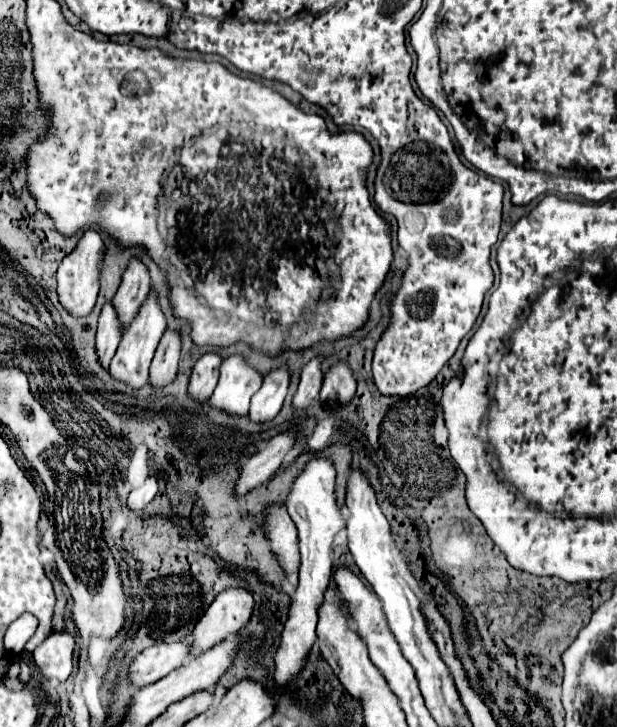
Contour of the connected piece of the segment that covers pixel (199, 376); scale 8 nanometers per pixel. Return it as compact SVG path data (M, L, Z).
M205 354L197 360L187 386L187 394L195 402L205 404L209 400L209 396L213 394L213 388L217 386L219 366L221 366L221 358L217 354Z

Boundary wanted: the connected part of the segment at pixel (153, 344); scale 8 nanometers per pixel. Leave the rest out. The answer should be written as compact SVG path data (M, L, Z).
M149 294L145 304L141 306L141 312L137 314L137 320L133 320L131 328L123 334L123 338L119 342L119 348L117 348L113 362L111 362L111 368L109 368L111 376L115 380L131 386L133 390L143 388L149 382L149 364L153 360L155 348L157 348L163 332L165 332L165 316L163 316L159 304L155 302L155 296Z

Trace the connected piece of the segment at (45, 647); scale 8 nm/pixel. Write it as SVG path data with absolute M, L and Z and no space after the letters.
M53 632L53 636L45 638L35 652L35 664L45 680L59 680L65 682L73 672L73 648L75 638L67 632Z

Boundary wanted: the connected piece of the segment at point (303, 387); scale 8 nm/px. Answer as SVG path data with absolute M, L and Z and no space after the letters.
M313 358L303 374L301 374L301 382L297 388L297 394L293 396L293 410L305 410L309 408L309 404L317 398L319 390L323 384L323 372L321 372L321 360Z

